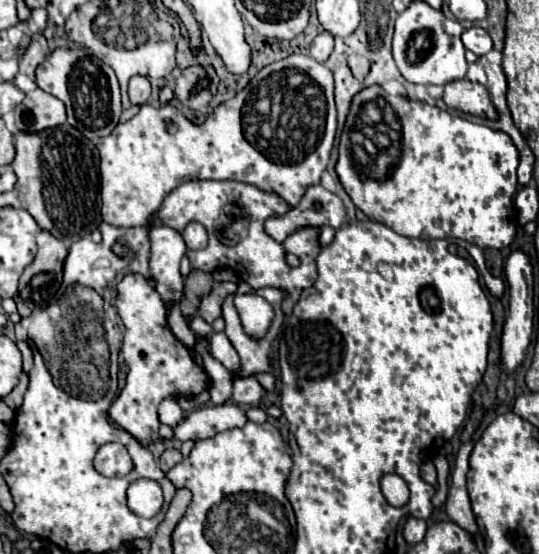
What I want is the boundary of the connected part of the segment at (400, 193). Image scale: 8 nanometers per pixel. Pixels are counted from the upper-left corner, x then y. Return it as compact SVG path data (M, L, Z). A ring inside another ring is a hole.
M380 86L362 90L352 104L340 138L336 174L356 208L370 220L382 222L408 238L462 238L482 248L504 248L516 236L514 196L518 190L516 168L520 152L502 130L474 124L462 116L414 102L404 96L386 96ZM370 100L390 100L400 120L400 156L394 172L386 180L362 180L350 156L350 128L362 104Z

